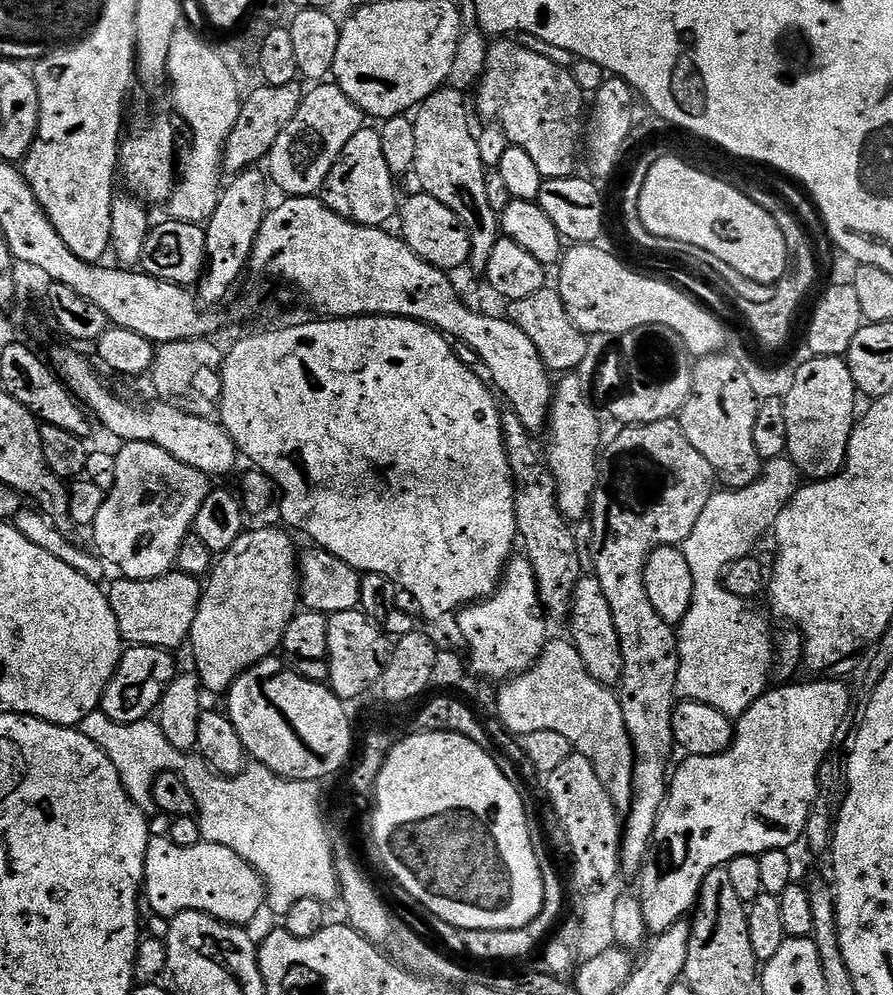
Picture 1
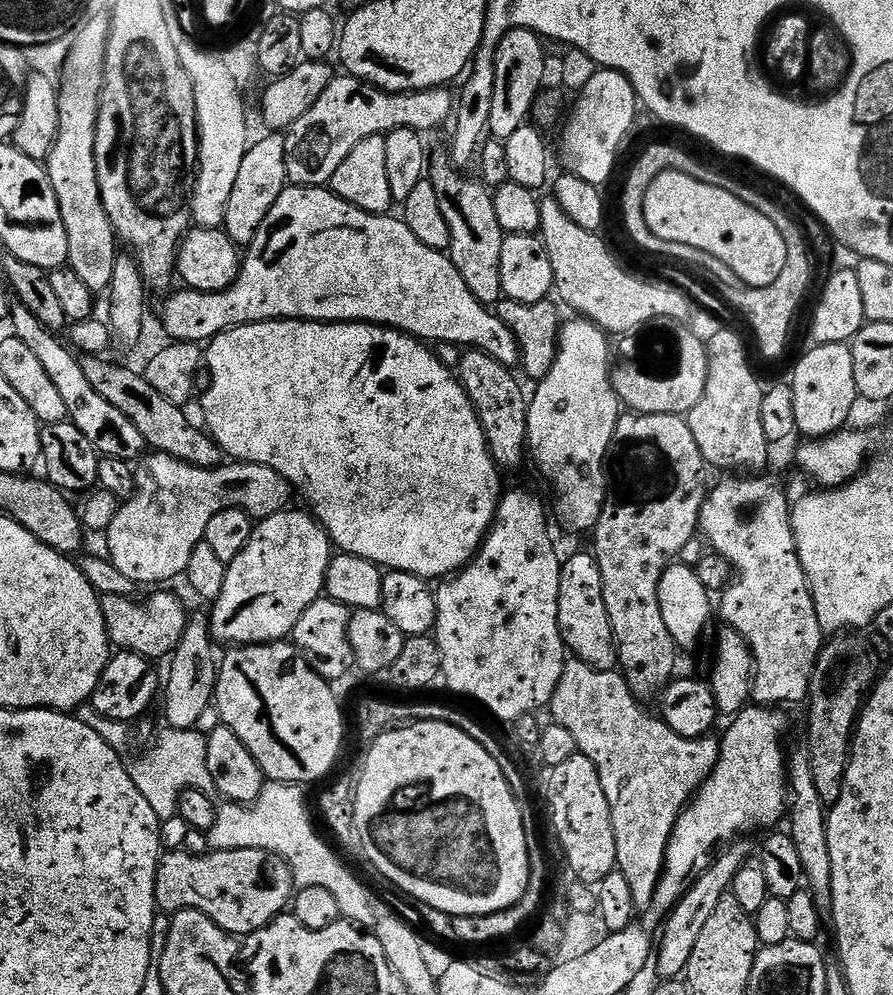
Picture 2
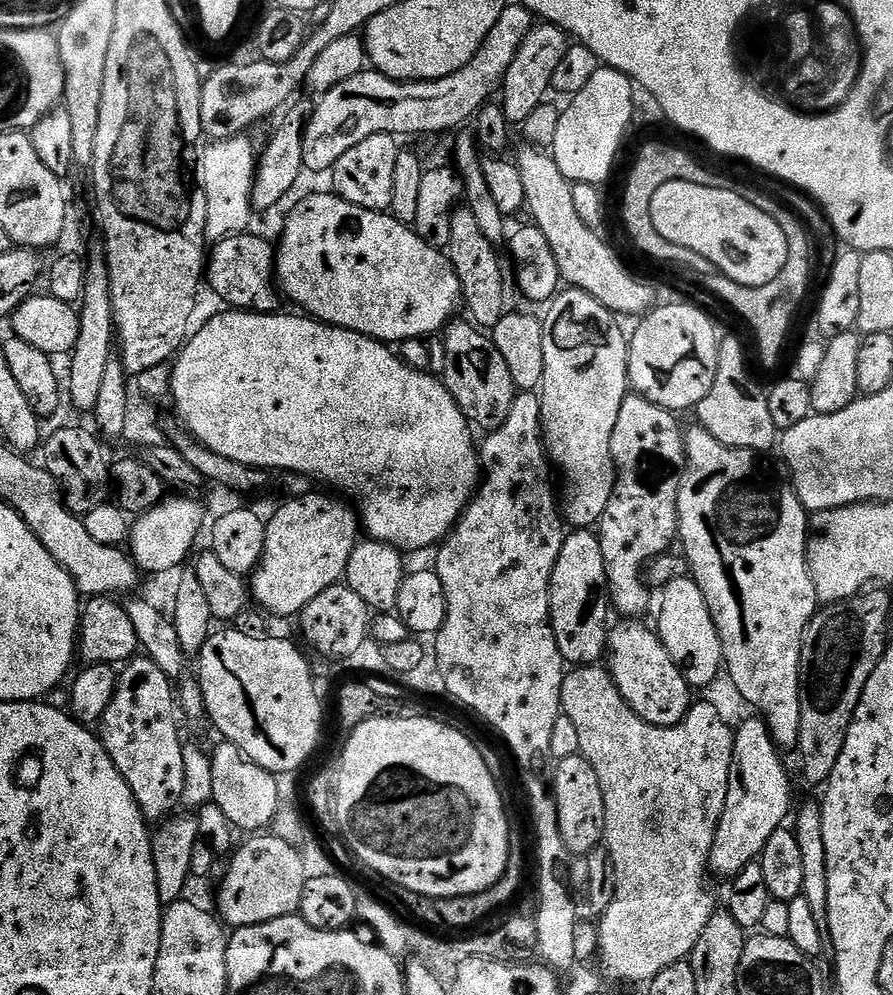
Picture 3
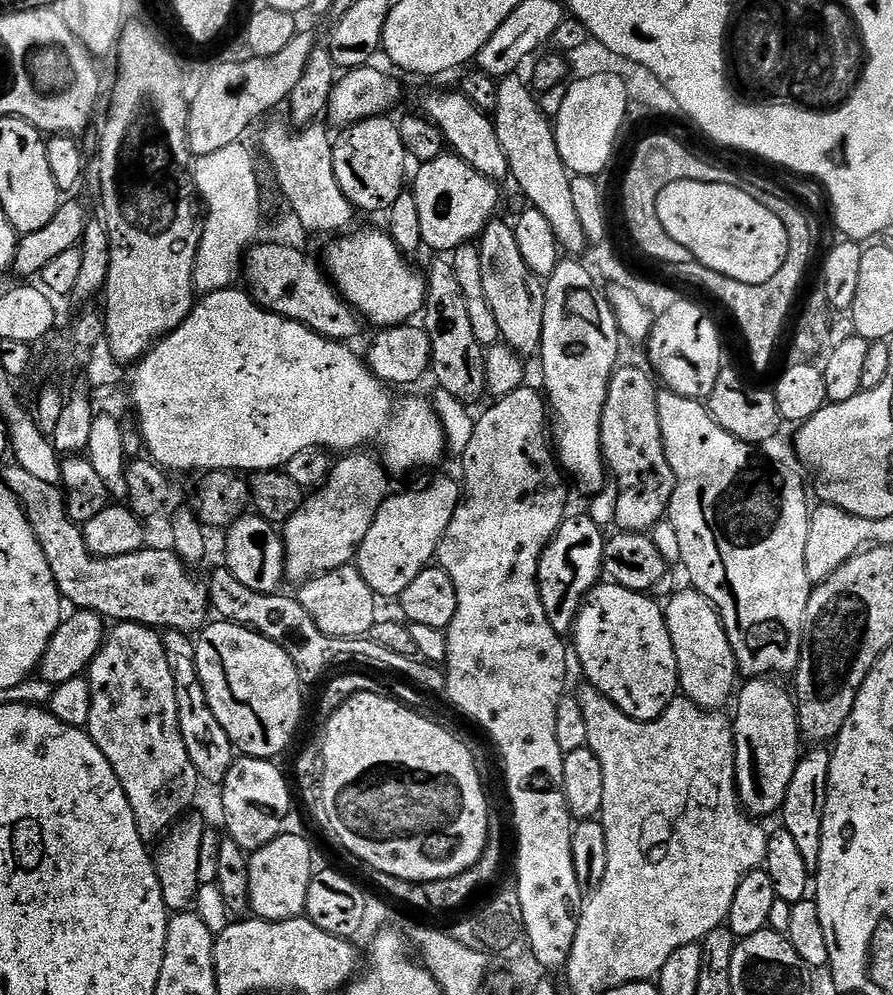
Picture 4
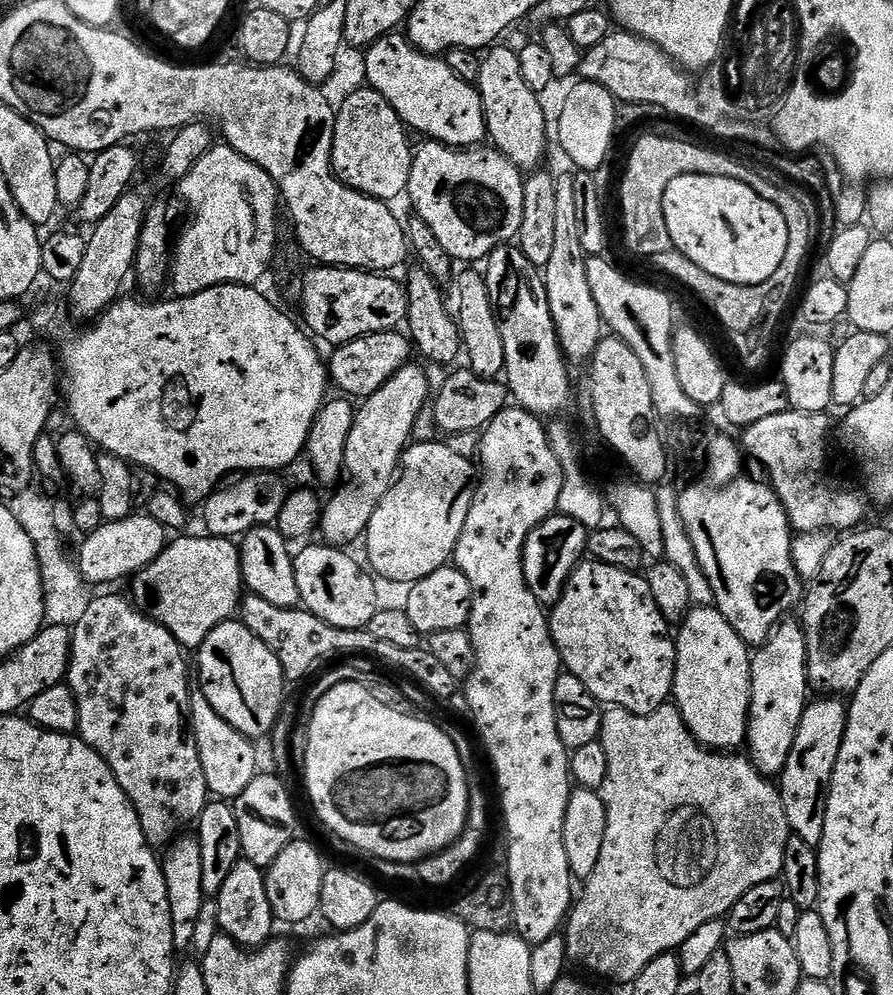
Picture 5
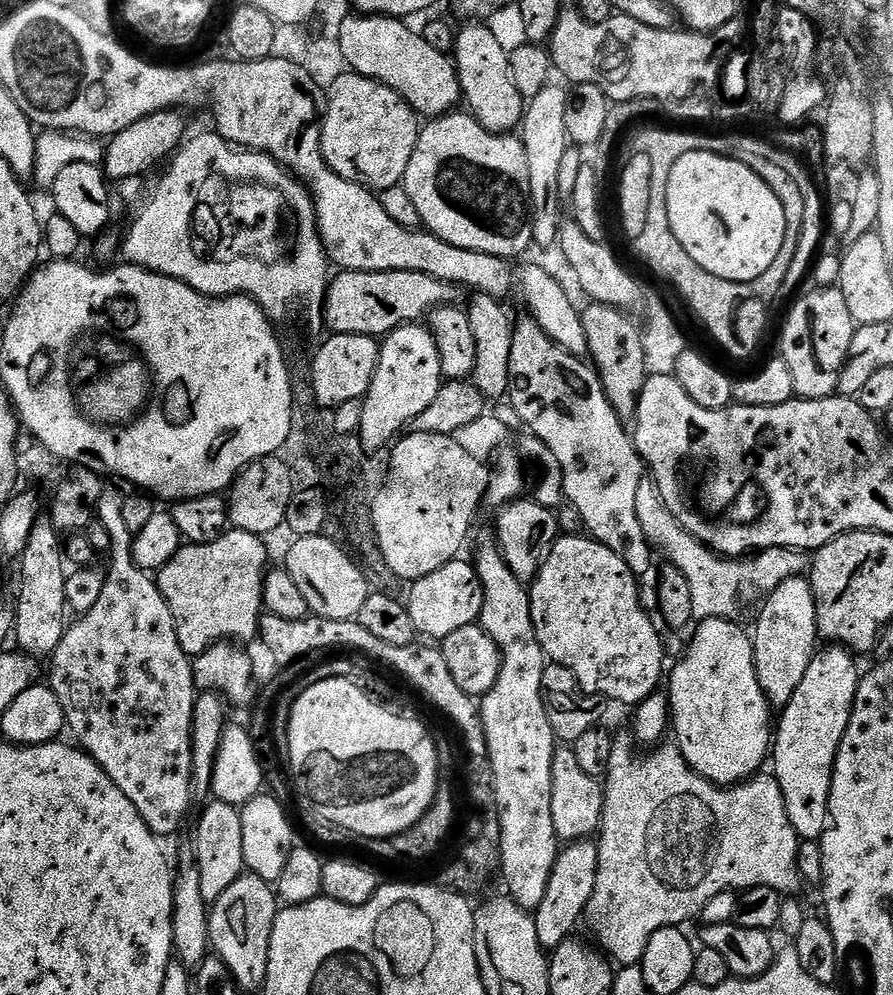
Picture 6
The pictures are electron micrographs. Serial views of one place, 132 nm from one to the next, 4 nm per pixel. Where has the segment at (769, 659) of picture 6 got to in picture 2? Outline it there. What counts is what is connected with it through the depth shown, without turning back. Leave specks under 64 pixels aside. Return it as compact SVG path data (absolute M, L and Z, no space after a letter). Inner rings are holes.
M733 842L727 845L713 859L712 865L692 882L690 890L686 890L686 894L673 906L672 911L663 921L662 931L658 936L658 951L654 956L654 968L656 964L661 977L680 978L685 975L690 954L694 954L694 945L697 944L698 937L702 935L706 921L709 920L710 914L714 914L718 901L729 895L734 874L738 874L738 870L750 859L747 846L740 843L744 842Z

